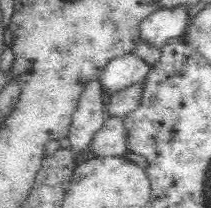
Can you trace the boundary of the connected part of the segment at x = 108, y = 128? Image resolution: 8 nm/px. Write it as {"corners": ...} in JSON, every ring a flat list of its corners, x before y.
{"corners":[[120,117,105,118,101,129,93,135,89,147,83,153,85,158,123,156,125,152,125,130,122,129]]}

